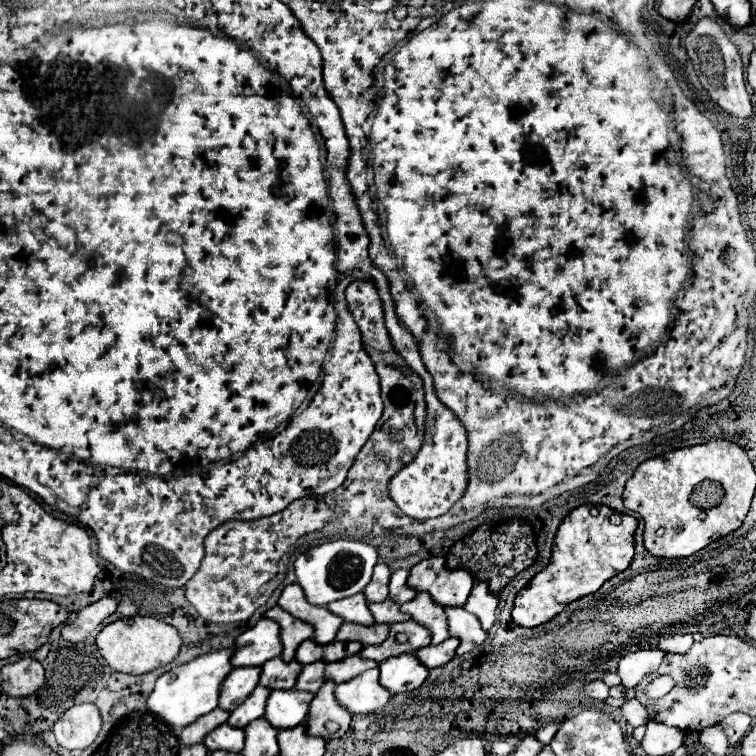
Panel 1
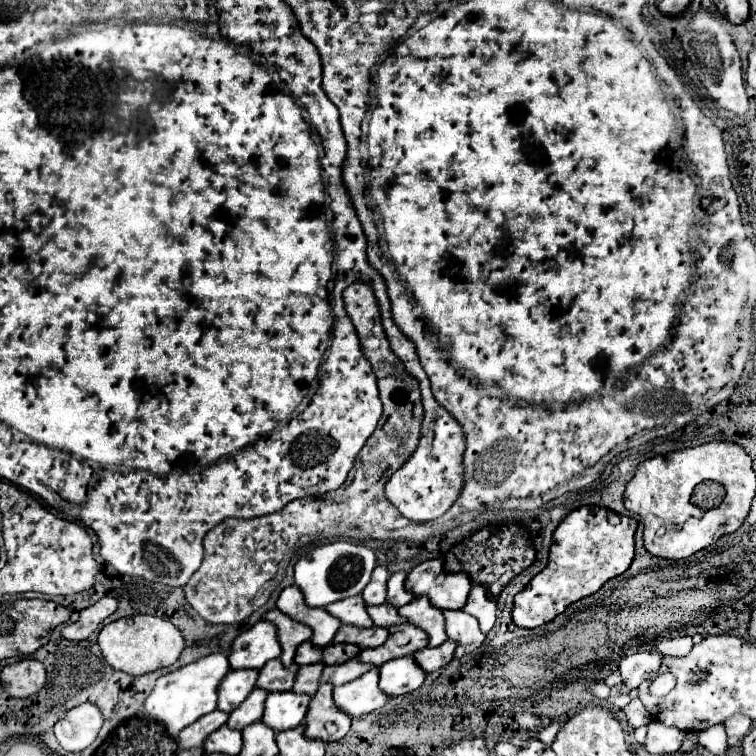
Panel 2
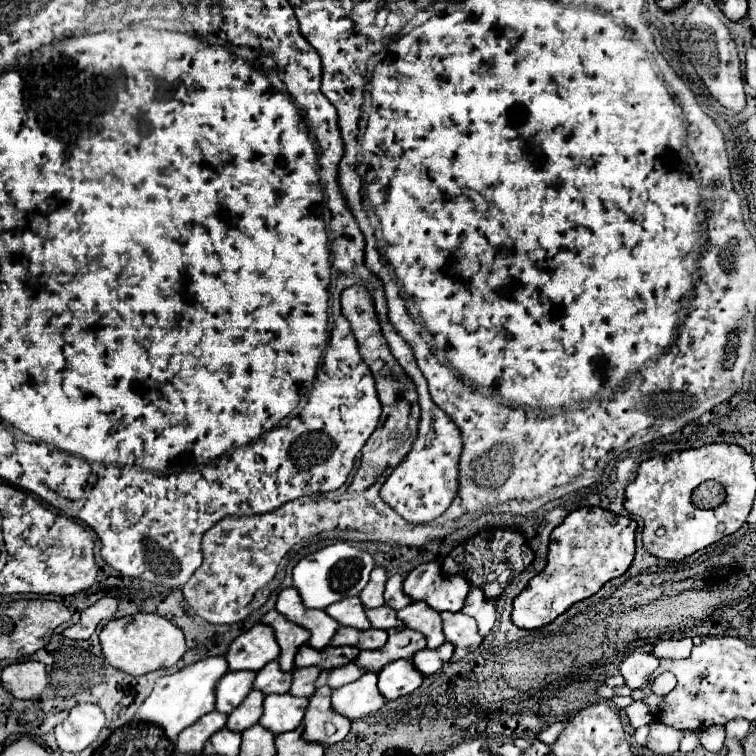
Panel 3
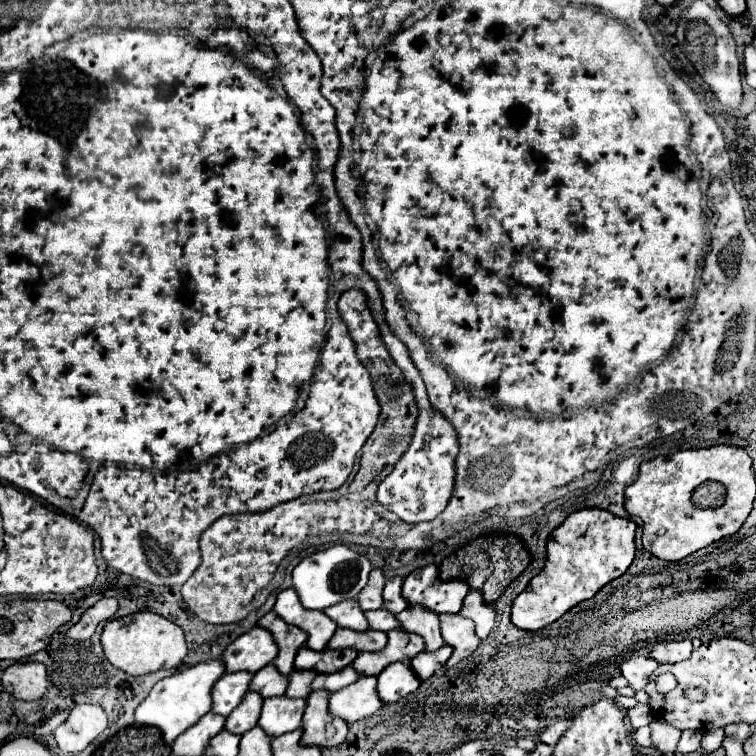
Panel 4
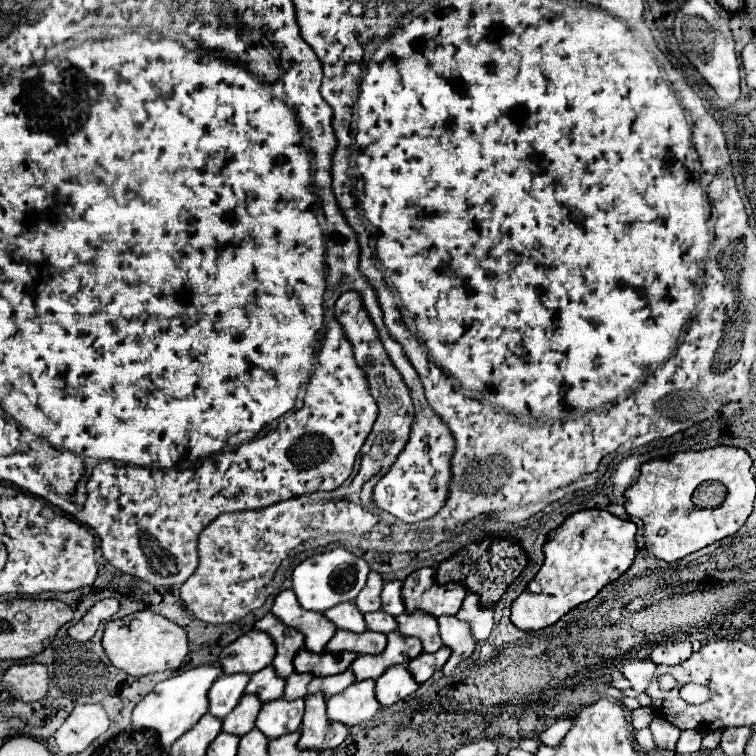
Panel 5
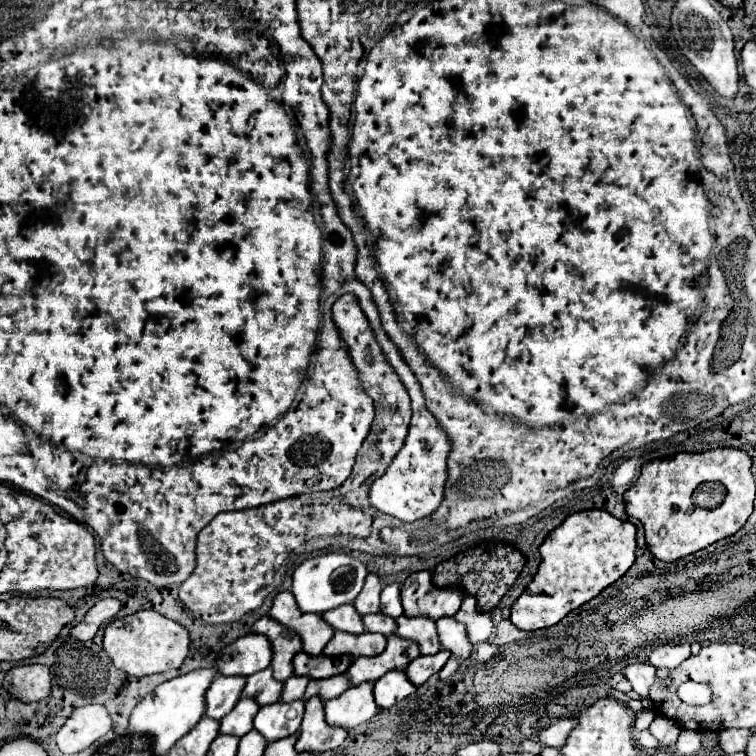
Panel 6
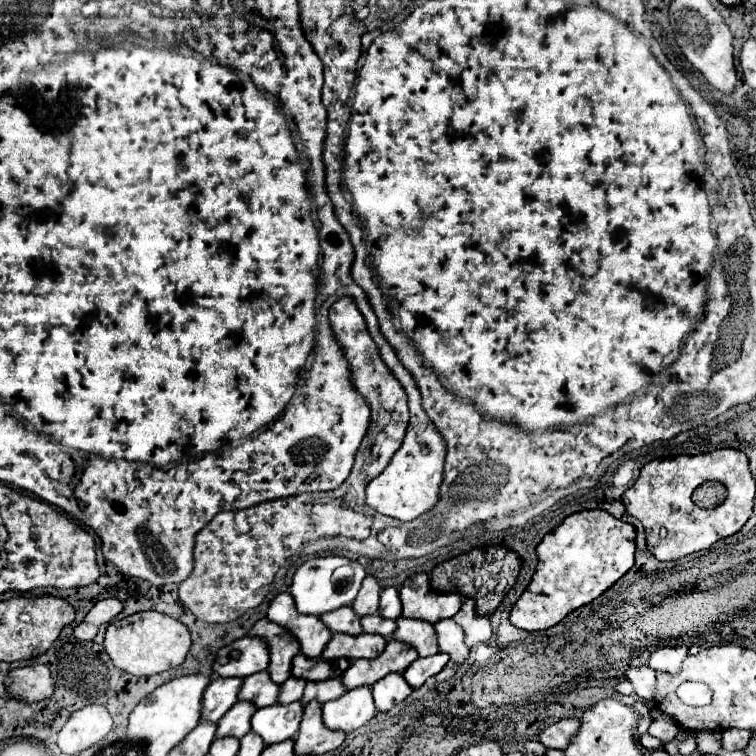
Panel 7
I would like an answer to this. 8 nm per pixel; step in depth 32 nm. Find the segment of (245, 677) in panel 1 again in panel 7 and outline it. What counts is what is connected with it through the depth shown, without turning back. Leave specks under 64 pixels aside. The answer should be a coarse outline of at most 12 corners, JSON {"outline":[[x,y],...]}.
{"outline":[[214,678],[200,720],[216,724],[234,706],[242,680]]}

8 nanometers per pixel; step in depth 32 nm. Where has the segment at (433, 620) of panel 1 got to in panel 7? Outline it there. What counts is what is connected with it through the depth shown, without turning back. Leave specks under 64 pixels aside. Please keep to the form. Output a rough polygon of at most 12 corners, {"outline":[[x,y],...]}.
{"outline":[[398,618],[392,640],[418,658],[438,654],[436,632],[422,620]]}

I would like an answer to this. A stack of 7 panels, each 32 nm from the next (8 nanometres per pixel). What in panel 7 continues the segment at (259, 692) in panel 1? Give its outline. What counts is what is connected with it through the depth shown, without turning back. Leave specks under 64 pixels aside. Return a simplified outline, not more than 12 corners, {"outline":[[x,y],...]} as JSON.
{"outline":[[236,702],[218,720],[216,738],[250,732],[252,702]]}

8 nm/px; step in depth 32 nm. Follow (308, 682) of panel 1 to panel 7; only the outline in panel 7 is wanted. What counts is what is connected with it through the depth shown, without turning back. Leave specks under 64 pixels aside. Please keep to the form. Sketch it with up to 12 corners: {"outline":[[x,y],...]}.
{"outline":[[288,678],[280,686],[278,702],[302,698],[304,680]]}

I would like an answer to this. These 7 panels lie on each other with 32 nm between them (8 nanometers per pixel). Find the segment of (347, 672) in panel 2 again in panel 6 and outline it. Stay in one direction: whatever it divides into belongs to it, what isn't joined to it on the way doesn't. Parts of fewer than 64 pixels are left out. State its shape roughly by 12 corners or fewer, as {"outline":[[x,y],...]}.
{"outline":[[344,674],[328,680],[310,680],[304,702],[312,696],[332,700],[340,696],[348,682]]}

